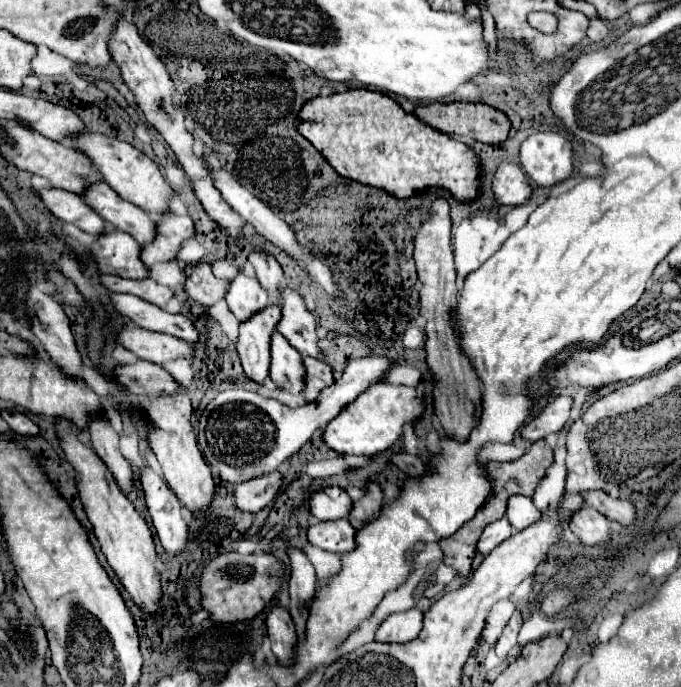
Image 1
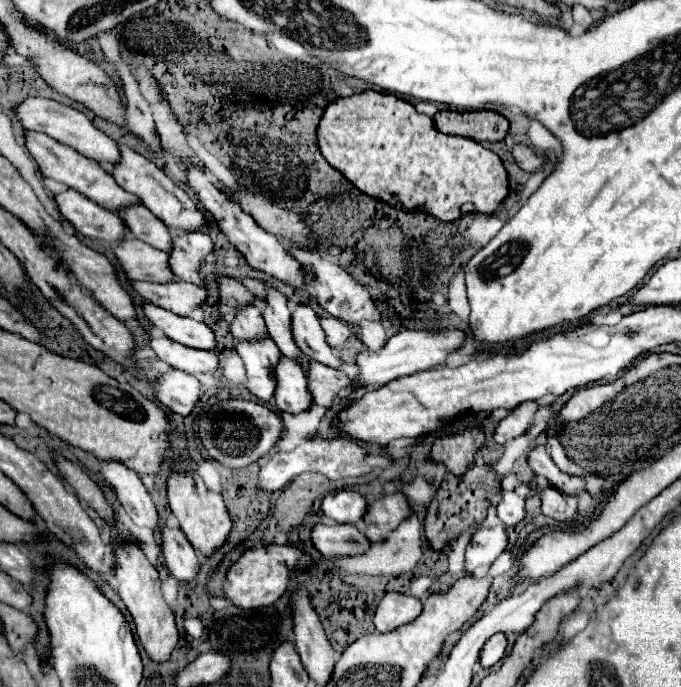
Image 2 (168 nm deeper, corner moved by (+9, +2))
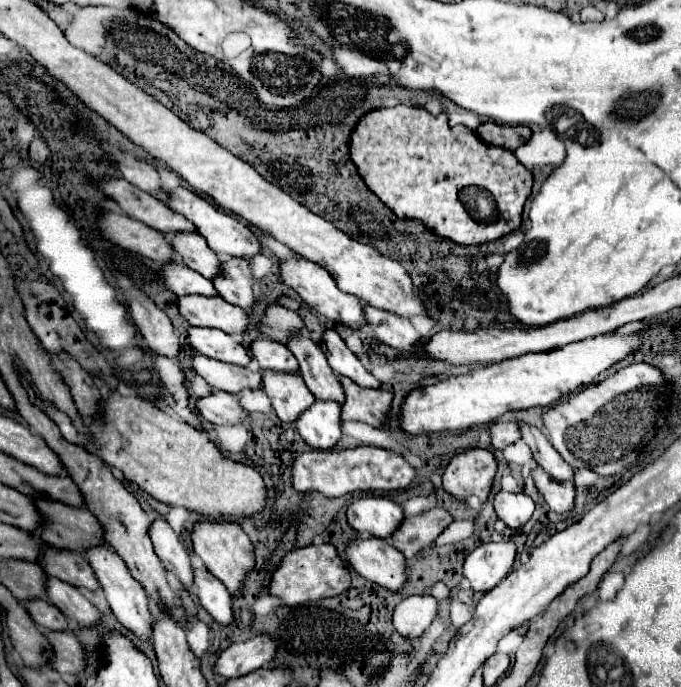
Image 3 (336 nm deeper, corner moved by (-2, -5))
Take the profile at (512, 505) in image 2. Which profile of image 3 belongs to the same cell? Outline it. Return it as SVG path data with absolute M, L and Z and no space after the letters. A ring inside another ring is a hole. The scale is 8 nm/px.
M498 491L494 497L494 511L510 529L518 529L532 517L534 501L524 493Z

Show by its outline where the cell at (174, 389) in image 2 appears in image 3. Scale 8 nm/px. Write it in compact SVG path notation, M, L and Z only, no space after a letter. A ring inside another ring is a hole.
M214 391L210 397L196 401L198 413L214 425L240 425L248 419L248 413L242 409L236 395L226 391Z

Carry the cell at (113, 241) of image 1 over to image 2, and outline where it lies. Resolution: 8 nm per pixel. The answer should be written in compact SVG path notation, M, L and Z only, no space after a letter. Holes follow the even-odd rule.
M125 236L119 244L113 246L113 254L131 280L147 280L147 282L171 282L173 272L167 266L167 252L159 252L157 248L133 238Z

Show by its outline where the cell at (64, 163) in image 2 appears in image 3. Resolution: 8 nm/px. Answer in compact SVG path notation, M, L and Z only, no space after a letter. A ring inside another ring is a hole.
M104 179L104 185L100 189L134 219L146 223L148 227L154 227L156 231L164 235L176 235L180 231L196 231L194 223L186 221L184 215L172 211L168 205L164 205L158 197L140 191L138 187L126 183L124 179Z

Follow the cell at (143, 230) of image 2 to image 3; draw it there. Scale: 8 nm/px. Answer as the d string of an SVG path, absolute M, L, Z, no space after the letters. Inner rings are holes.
M178 233L172 237L172 247L178 257L182 257L182 263L190 269L198 271L206 279L216 279L222 271L222 261L216 257L216 253L208 247L206 239L198 233Z

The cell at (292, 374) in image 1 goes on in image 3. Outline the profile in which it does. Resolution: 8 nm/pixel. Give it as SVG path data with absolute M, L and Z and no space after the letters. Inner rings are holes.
M316 401L308 411L304 411L298 421L296 429L302 439L318 451L334 449L342 437L340 429L340 405L334 401Z

